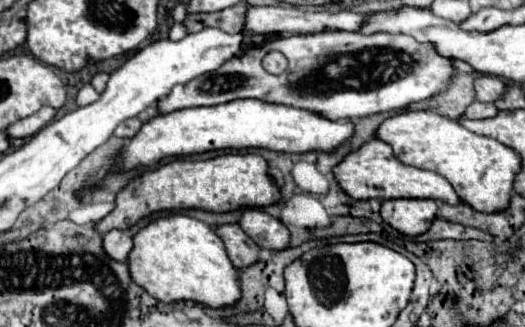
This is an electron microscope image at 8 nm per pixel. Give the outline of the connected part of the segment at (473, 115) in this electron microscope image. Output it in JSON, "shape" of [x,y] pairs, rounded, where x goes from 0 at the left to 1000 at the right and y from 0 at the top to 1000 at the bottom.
{"shape":[[[901,312],[890,343],[886,343],[886,361],[897,361],[897,367],[920,367],[920,361],[939,361],[947,355],[947,330],[943,318],[924,318],[924,312]]]}

